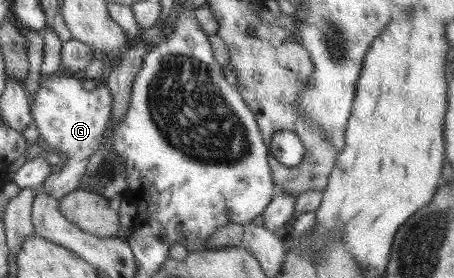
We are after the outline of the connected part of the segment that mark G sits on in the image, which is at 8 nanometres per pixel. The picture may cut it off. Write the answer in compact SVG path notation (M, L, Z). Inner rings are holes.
M60 69L48 78L42 78L41 75L36 95L28 94L26 98L30 103L30 113L36 121L39 135L46 143L60 149L65 160L62 169L56 175L49 176L40 186L44 193L57 200L79 188L80 181L87 171L88 160L100 147L103 133L114 112L114 95L103 80L98 81L94 91L84 91L78 79L68 77L64 72L66 70Z

